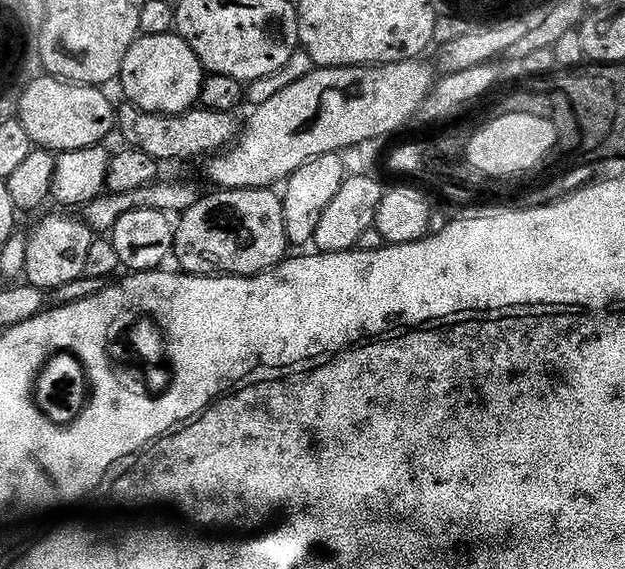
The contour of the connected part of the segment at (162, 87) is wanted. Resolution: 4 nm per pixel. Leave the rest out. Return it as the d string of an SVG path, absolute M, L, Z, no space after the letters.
M177 33L142 36L135 41L122 61L120 83L129 105L149 114L182 114L195 109L202 97L204 67L192 48Z

